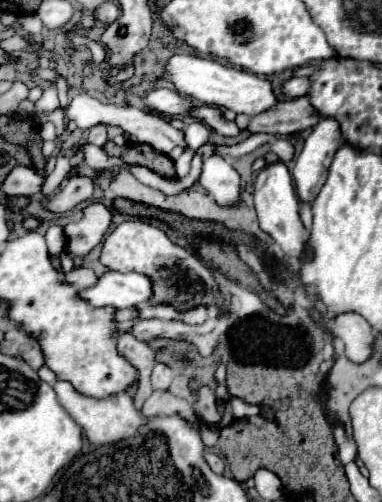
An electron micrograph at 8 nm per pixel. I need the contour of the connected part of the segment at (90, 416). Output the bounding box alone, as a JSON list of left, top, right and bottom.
[54,381,146,447]

